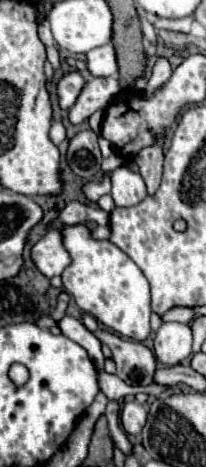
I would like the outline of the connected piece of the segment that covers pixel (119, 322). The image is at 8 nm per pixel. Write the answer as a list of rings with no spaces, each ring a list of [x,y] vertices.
[[[70,224],[60,228],[64,248],[68,250],[72,262],[62,272],[64,290],[72,294],[76,304],[92,314],[112,332],[144,340],[150,334],[150,286],[142,270],[132,262],[132,258],[120,250],[110,240],[92,238],[92,230],[86,224]]]

